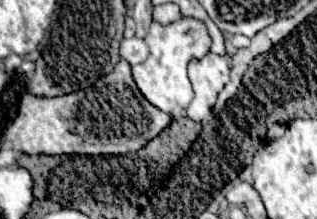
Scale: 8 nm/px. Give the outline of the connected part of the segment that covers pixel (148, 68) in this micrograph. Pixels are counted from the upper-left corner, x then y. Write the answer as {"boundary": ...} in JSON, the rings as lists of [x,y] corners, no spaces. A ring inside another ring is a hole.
{"boundary":[[[183,17],[177,23],[161,25],[153,23],[145,37],[149,45],[149,57],[133,67],[133,79],[143,93],[143,97],[157,109],[169,115],[181,115],[191,103],[191,83],[187,77],[187,65],[193,59],[203,59],[211,49],[211,37],[203,21],[193,17]]]}

